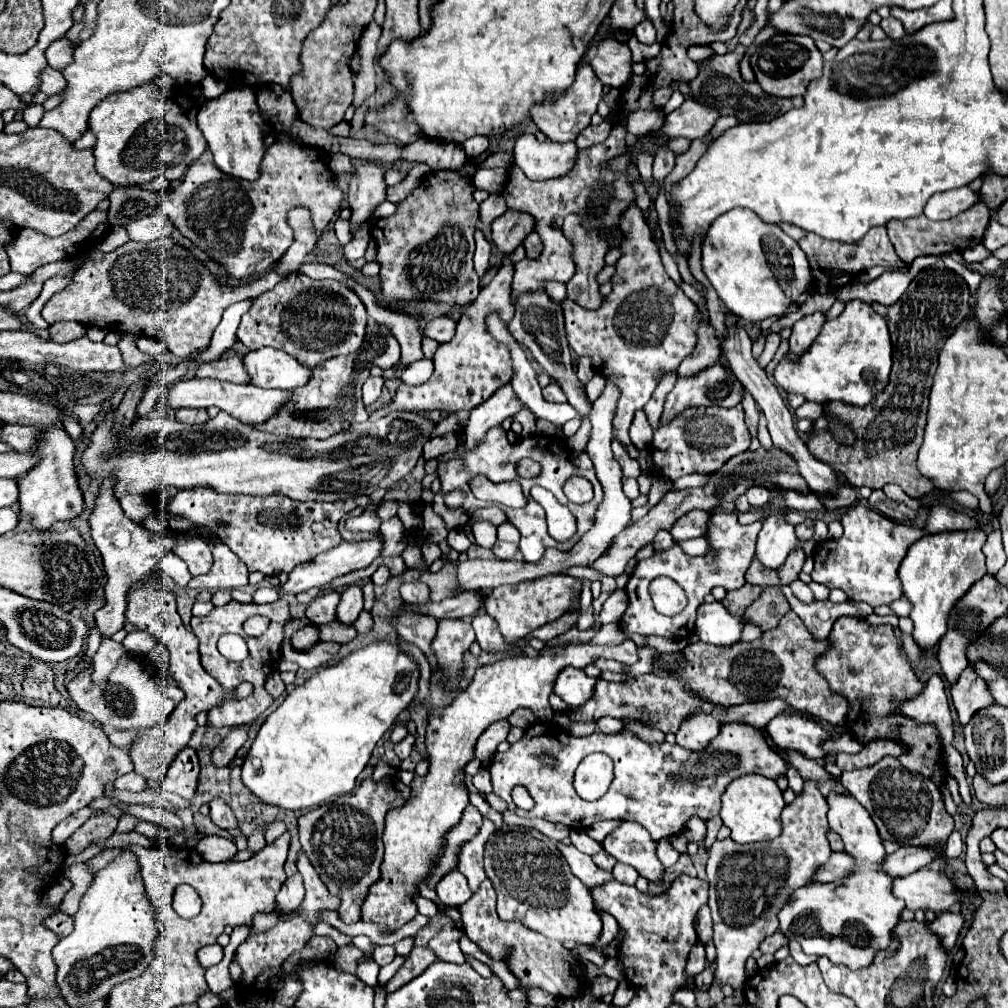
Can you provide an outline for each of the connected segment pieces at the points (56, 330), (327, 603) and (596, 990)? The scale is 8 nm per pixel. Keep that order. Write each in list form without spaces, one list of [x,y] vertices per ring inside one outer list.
[[[59,322],[49,326],[49,336],[56,343],[63,344],[86,335],[87,327],[77,322]]]
[[[331,590],[331,596],[317,596],[317,600],[307,608],[307,618],[315,624],[337,622],[337,606],[341,600],[341,590]]]
[[[597,976],[595,980],[591,980],[591,984],[589,984],[589,992],[595,996],[595,998],[601,998],[603,994],[613,994],[615,990],[617,990],[617,980],[613,980],[613,978],[607,978],[607,976]]]

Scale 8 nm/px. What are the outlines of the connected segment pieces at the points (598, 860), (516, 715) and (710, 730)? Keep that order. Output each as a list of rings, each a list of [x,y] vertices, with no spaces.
[[[601,852],[601,854],[595,854],[595,856],[593,856],[593,862],[595,862],[595,864],[597,864],[601,870],[605,870],[605,872],[611,872],[617,860],[615,860],[613,856],[609,856],[607,852]]]
[[[519,708],[509,716],[509,722],[511,722],[511,726],[519,726],[519,728],[527,730],[531,724],[535,724],[535,716],[529,708]]]
[[[693,714],[681,724],[677,732],[677,744],[691,752],[701,752],[719,734],[719,728],[721,724],[715,716]]]

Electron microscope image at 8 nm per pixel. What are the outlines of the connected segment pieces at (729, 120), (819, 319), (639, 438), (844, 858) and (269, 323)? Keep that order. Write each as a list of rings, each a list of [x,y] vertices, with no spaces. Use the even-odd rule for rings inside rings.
[[[719,116],[717,122],[715,122],[715,126],[713,126],[713,130],[711,130],[713,138],[717,138],[721,132],[725,132],[731,126],[737,126],[737,118],[735,116]]]
[[[815,312],[815,314],[809,314],[809,316],[801,318],[793,326],[793,334],[789,338],[789,350],[791,350],[789,356],[797,358],[799,354],[803,354],[813,344],[813,340],[819,336],[825,322],[827,322],[825,312]]]
[[[639,410],[635,414],[635,420],[629,428],[629,436],[631,436],[631,442],[635,444],[637,449],[647,448],[651,444],[653,431],[643,410]]]
[[[835,852],[831,856],[831,860],[819,868],[819,872],[815,874],[815,882],[835,882],[835,880],[845,880],[855,868],[855,860],[851,860],[851,856],[847,856],[845,852]]]
[[[289,274],[275,288],[257,296],[251,310],[243,314],[237,338],[249,348],[271,346],[295,356],[307,368],[323,360],[357,352],[365,338],[367,312],[359,296],[337,280],[311,280],[305,274]]]

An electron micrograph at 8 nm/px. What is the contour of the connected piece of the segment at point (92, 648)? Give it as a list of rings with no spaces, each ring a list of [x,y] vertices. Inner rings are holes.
[[[91,628],[89,632],[89,638],[87,638],[87,652],[85,652],[85,664],[91,664],[97,648],[99,648],[99,642],[101,642],[101,636],[99,636],[99,630],[97,628]]]

